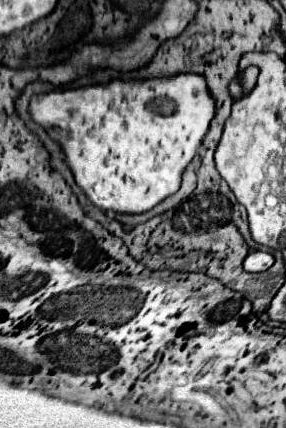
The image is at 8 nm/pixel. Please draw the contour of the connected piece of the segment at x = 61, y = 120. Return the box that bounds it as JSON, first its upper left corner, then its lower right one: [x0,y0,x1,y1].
[30,73,214,213]

